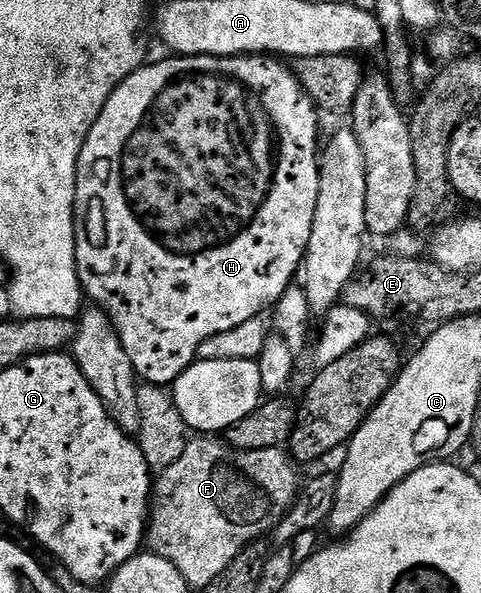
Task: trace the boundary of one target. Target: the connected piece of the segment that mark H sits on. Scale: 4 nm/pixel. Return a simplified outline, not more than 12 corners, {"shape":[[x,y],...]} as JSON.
{"shape":[[272,55],[165,56],[76,164],[76,275],[141,382],[263,314],[316,206]]}

